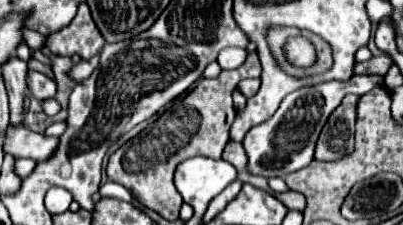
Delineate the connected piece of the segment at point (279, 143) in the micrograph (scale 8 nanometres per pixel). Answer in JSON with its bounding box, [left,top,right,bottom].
[243,75,383,179]

